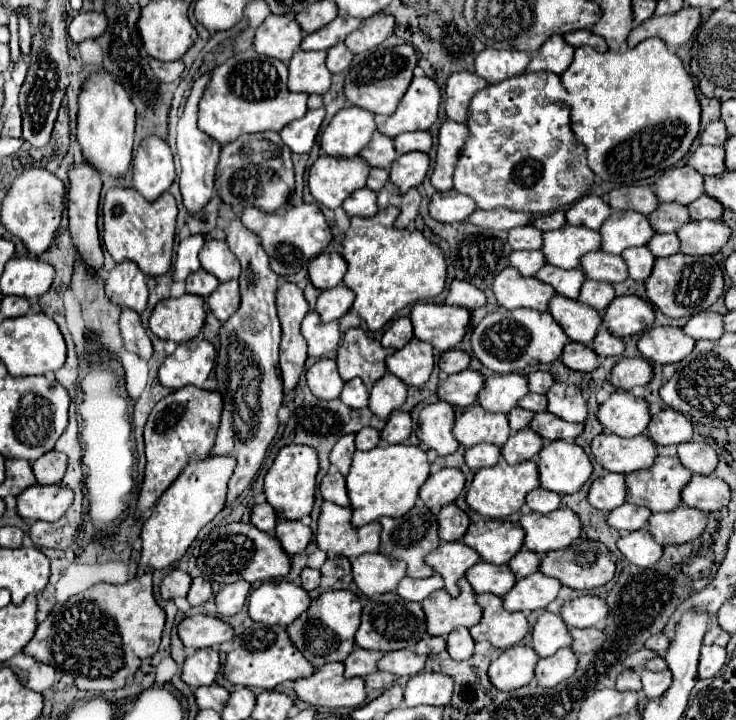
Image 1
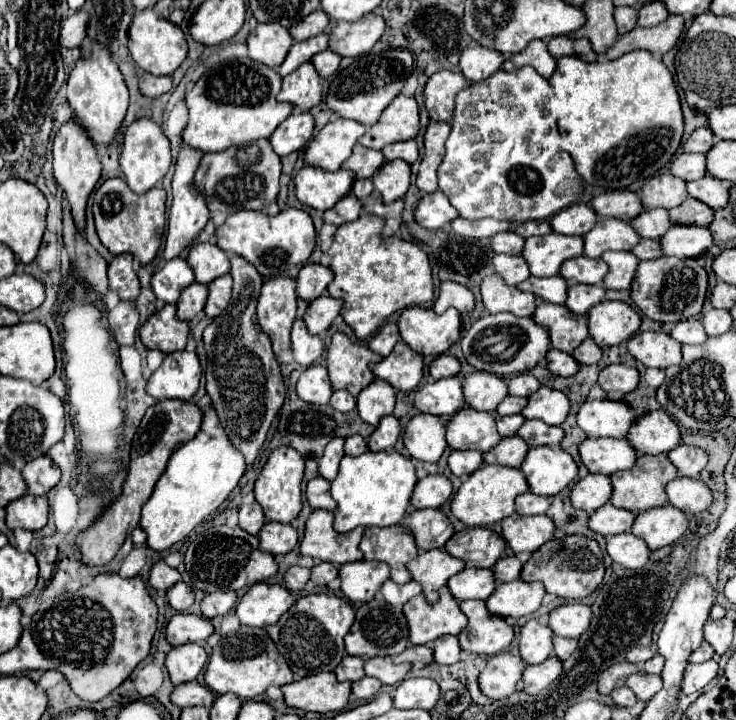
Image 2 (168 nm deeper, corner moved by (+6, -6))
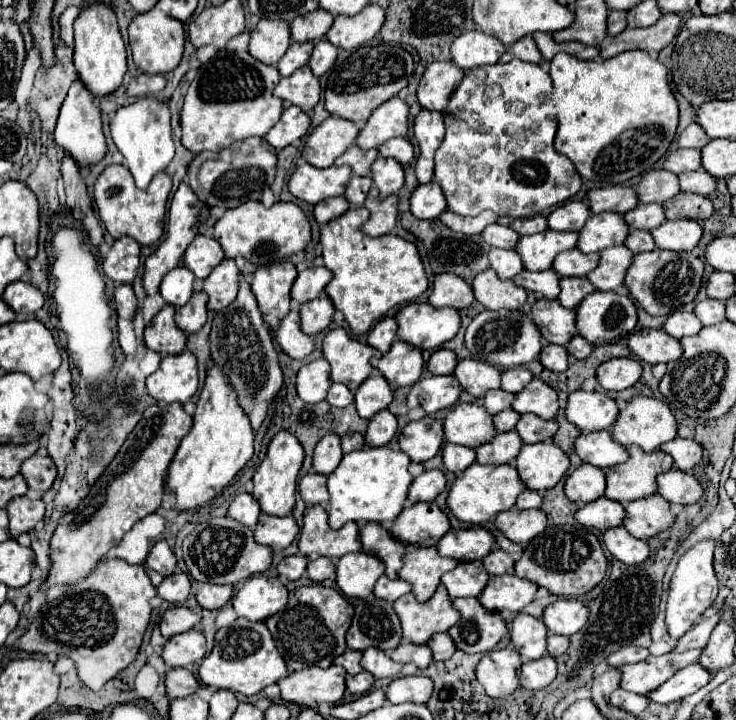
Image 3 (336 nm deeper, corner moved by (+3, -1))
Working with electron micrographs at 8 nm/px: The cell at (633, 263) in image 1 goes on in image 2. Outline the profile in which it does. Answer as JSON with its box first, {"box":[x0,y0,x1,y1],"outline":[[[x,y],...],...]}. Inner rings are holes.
{"box":[602,252,640,290],"outline":[[[606,252],[602,260],[610,266],[608,276],[604,278],[604,286],[612,290],[628,290],[640,260],[634,258],[632,252]]]}

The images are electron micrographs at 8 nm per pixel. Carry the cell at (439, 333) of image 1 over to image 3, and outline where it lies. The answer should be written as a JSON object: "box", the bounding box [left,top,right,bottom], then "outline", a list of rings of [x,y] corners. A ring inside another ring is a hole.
{"box":[395,303,461,349],"outline":[[[409,303],[395,315],[397,337],[417,349],[437,349],[453,339],[461,319],[457,309],[433,307],[429,303]]]}

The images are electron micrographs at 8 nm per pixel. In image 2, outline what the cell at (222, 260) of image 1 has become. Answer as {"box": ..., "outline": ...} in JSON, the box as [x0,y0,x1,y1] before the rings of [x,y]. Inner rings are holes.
{"box":[186,242,230,284],"outline":[[[198,242],[190,248],[186,258],[196,274],[196,282],[210,284],[214,278],[222,274],[230,274],[228,254],[212,242]]]}

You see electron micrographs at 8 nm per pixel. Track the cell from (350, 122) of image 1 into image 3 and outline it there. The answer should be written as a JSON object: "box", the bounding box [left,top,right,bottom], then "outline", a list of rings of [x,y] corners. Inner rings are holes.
{"box":[303,117,359,167],"outline":[[[327,117],[313,129],[303,147],[303,157],[313,167],[331,167],[333,161],[355,143],[359,125],[341,117]]]}

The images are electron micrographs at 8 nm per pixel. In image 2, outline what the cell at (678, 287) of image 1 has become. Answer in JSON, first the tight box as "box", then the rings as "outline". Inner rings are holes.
{"box":[632,256,708,322],"outline":[[[662,256],[638,264],[632,282],[632,300],[644,316],[656,322],[680,322],[696,316],[702,310],[708,288],[708,274],[694,258],[670,258]]]}

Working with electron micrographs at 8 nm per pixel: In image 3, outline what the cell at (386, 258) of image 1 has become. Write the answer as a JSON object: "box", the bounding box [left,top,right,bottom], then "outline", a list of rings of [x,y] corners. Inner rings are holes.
{"box":[321,207,429,335],"outline":[[[349,207],[347,213],[321,229],[321,257],[325,267],[333,273],[325,293],[335,309],[345,315],[353,335],[367,333],[389,309],[415,301],[429,287],[417,247],[397,235],[369,237],[361,233],[359,227],[367,217],[369,211],[365,207]]]}

